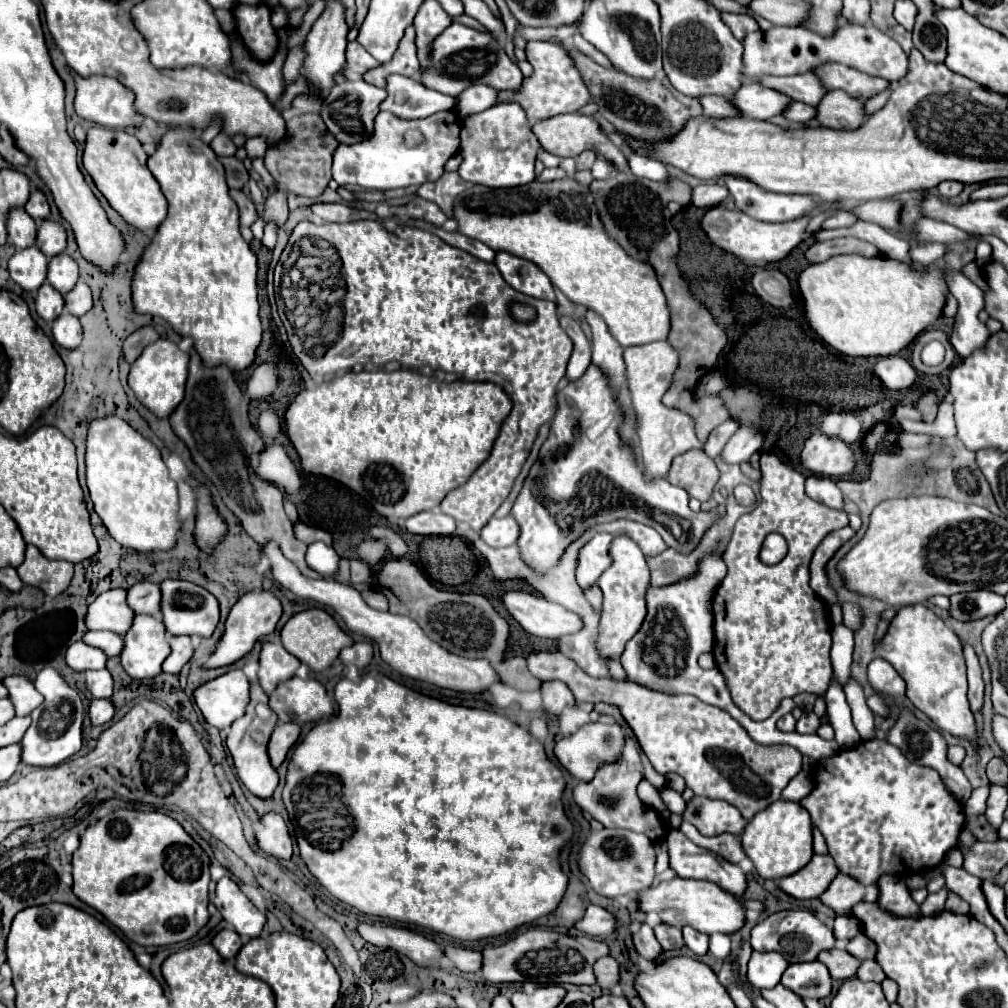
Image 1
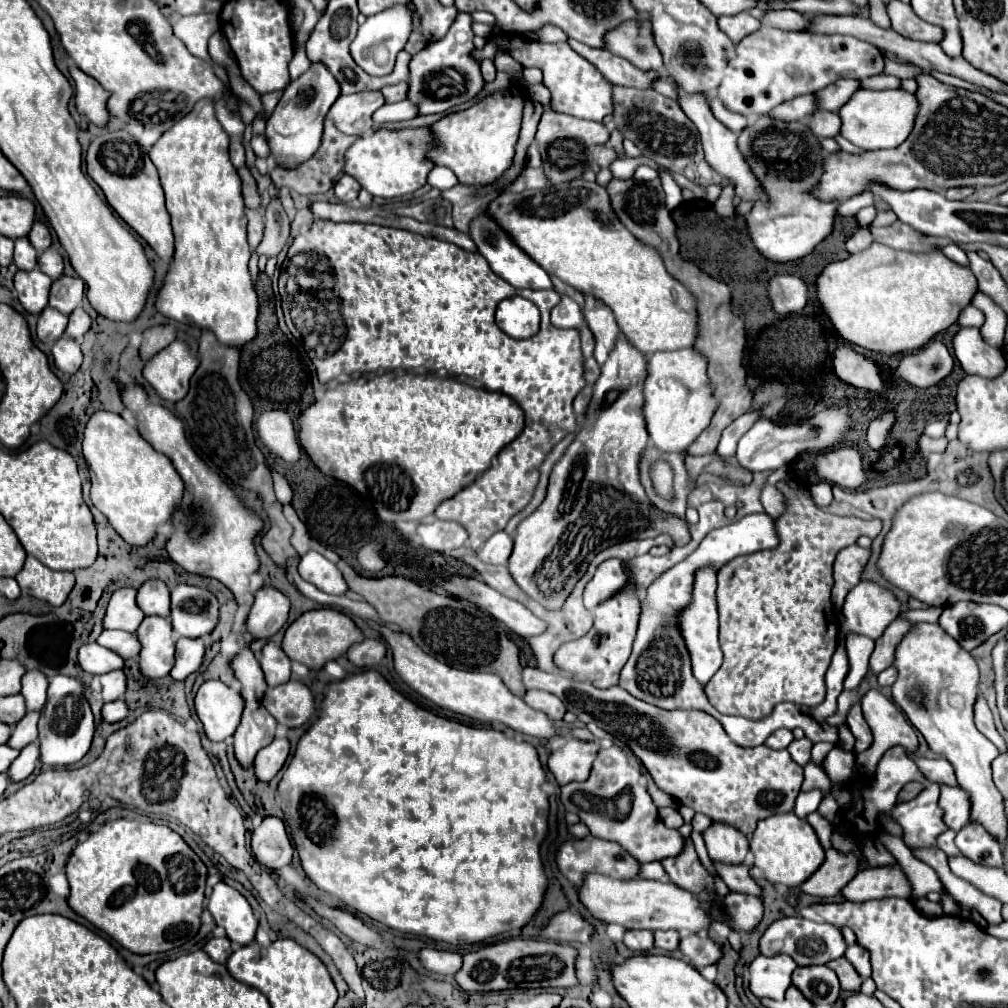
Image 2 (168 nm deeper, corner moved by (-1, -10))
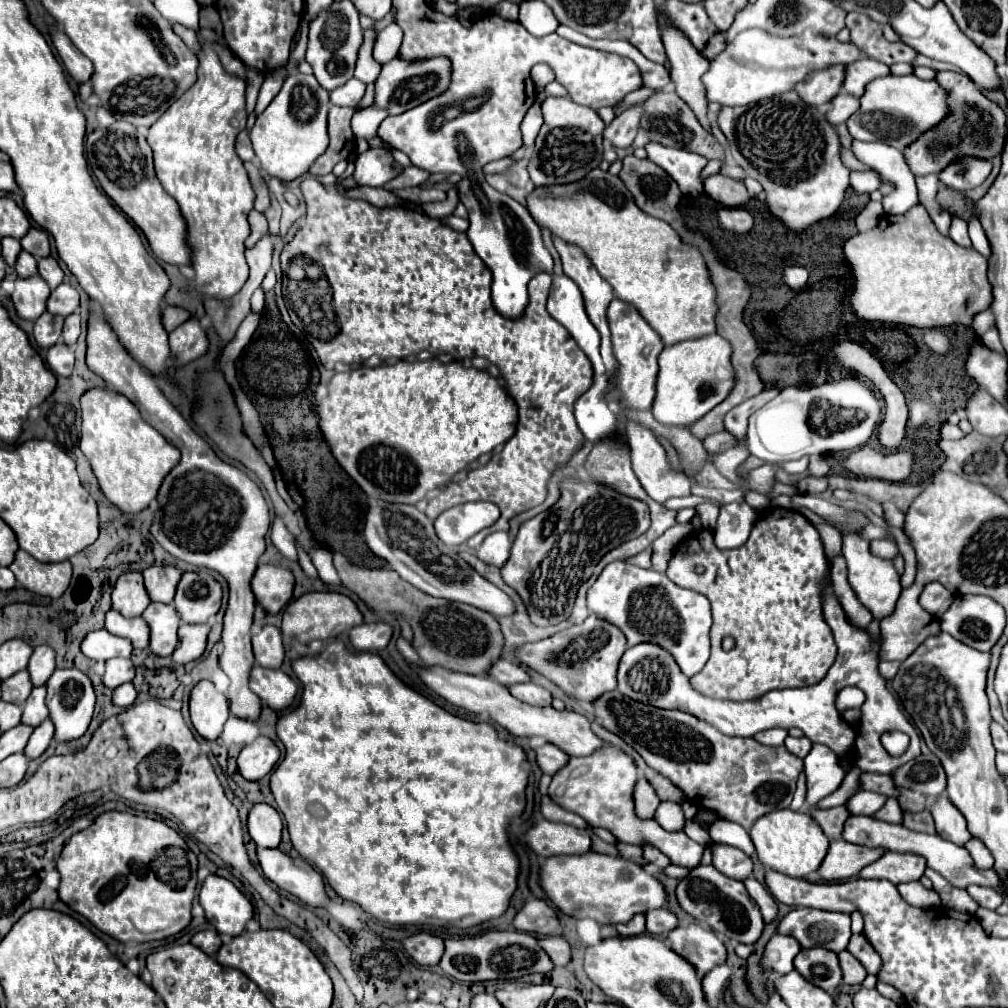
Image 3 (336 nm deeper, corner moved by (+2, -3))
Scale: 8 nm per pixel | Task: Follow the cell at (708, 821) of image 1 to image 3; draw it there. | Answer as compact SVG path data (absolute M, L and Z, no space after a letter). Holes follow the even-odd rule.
M712 843L710 849L712 849L712 865L720 869L720 873L736 877L738 881L750 877L752 859L742 849L724 843Z

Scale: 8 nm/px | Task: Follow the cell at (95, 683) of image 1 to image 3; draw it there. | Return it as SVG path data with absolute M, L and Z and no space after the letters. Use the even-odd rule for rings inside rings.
M112 659L112 661L106 661L106 671L102 675L102 683L108 687L108 689L116 689L118 685L122 683L128 683L134 679L134 665L130 659Z

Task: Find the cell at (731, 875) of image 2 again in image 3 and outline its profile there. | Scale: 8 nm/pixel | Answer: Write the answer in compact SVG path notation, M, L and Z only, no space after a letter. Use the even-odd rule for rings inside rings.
M752 875L746 877L742 883L748 889L750 897L754 897L754 901L758 903L764 921L772 921L776 917L776 913L778 913L778 905L774 901L774 897L768 893L768 889L756 877L752 877Z

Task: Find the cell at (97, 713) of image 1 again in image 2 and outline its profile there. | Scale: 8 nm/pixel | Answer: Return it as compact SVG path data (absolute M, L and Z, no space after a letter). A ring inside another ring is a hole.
M117 700L117 702L107 702L105 706L103 706L103 720L107 720L107 722L119 722L119 720L123 720L125 716L127 716L127 704L125 704L125 700Z

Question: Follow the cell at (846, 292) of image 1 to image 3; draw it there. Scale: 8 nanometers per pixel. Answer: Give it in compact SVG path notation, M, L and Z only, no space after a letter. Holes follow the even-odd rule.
M914 205L904 215L886 215L880 223L864 233L850 237L844 243L844 263L854 277L850 289L850 309L858 321L904 325L904 327L944 327L952 323L970 325L972 317L992 303L992 289L986 279L988 259L974 249L956 245L950 237L944 237L932 223L928 211L922 205Z

